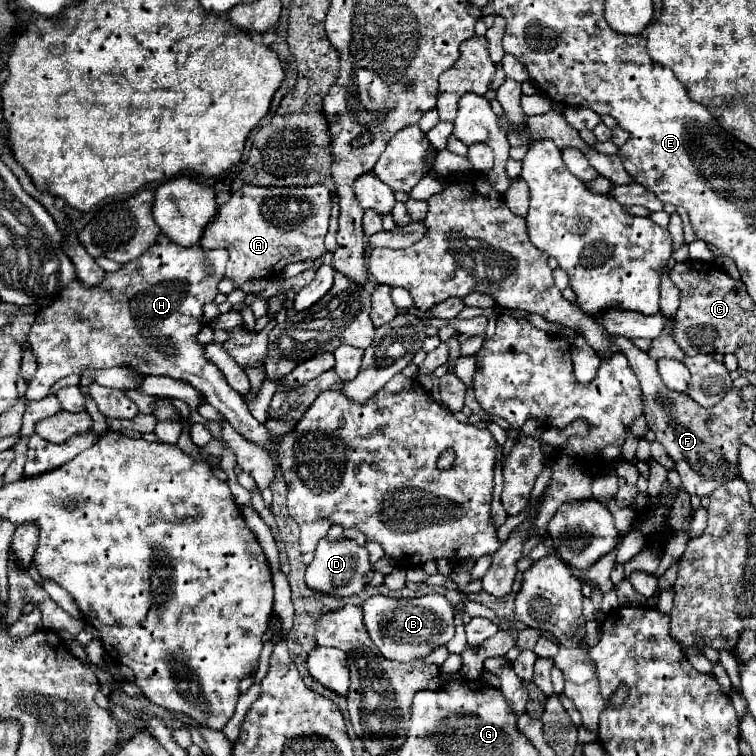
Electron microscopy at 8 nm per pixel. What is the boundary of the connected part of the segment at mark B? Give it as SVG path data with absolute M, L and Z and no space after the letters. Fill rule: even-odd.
M426 594L418 598L388 598L388 596L370 596L362 604L364 626L386 660L412 662L416 658L428 656L432 650L446 646L456 632L454 604L442 594Z

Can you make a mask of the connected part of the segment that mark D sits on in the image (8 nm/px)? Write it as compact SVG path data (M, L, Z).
M342 538L342 540L322 540L314 552L314 560L308 564L306 570L306 582L312 590L322 590L330 594L356 594L360 592L366 582L366 572L372 570L372 564L368 560L368 550L364 546L358 546L356 540Z

